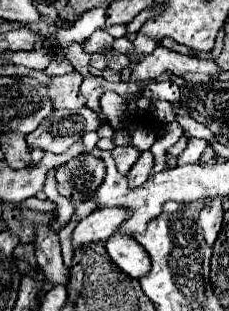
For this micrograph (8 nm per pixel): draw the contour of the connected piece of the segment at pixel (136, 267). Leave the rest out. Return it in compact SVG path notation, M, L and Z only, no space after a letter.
M111 236L105 242L105 248L111 256L111 260L131 278L139 280L145 276L145 272L151 270L151 258L145 252L141 244L137 244L133 238L127 236Z

